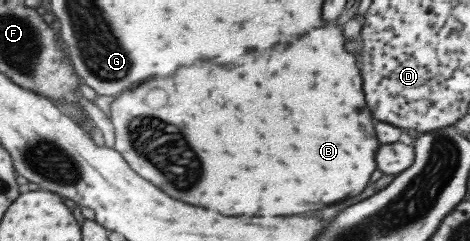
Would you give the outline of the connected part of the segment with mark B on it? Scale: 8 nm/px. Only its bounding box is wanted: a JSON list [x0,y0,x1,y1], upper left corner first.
[110,24,380,220]

